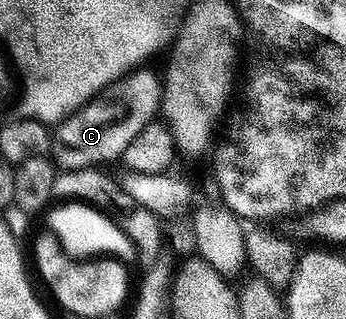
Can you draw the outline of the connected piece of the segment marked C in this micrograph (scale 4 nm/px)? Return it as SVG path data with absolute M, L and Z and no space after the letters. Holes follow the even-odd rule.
M148 66L127 72L121 80L102 89L93 100L55 125L54 140L59 145L54 152L55 163L67 170L104 166L107 165L107 160L119 161L126 146L130 146L130 142L134 142L134 138L142 134L142 130L151 120L157 119L163 96L161 77L156 77ZM60 144L64 148L60 148Z

